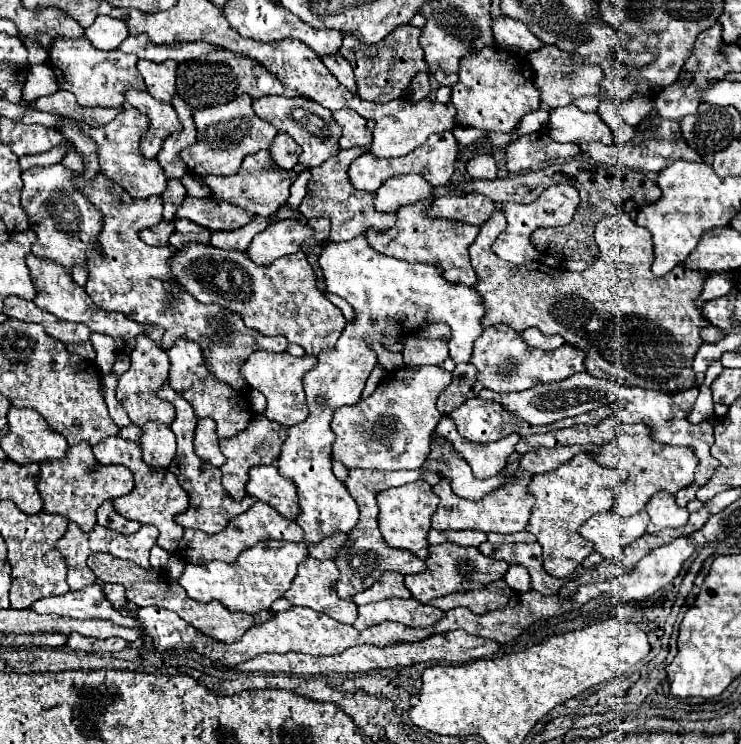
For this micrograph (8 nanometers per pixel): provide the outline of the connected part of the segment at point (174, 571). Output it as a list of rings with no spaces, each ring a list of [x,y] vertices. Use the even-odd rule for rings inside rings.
[[[173,553],[173,555],[169,557],[169,561],[167,561],[167,573],[169,573],[169,577],[179,579],[181,573],[183,573],[183,569],[185,569],[185,563]]]

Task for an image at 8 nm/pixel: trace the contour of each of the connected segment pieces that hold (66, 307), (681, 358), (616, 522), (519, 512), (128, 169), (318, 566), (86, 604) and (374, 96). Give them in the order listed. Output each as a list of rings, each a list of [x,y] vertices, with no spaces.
[[[33,253],[27,255],[27,267],[31,271],[31,279],[35,283],[35,305],[41,307],[43,311],[49,311],[53,313],[55,317],[63,319],[63,321],[79,321],[79,323],[85,323],[89,325],[93,331],[99,331],[99,333],[105,333],[105,335],[111,335],[115,341],[117,341],[117,349],[123,351],[123,353],[131,353],[133,347],[135,347],[135,335],[139,335],[139,331],[147,331],[147,335],[151,335],[151,339],[155,339],[155,343],[161,345],[161,337],[163,337],[163,331],[159,331],[159,327],[151,327],[151,325],[141,325],[141,323],[135,323],[131,319],[127,319],[123,313],[117,313],[117,311],[103,311],[101,307],[95,307],[95,303],[91,301],[91,297],[83,291],[83,287],[75,285],[69,271],[57,263],[51,263],[47,259],[39,259],[35,257]]]
[[[495,211],[491,219],[483,223],[475,243],[469,247],[471,265],[475,267],[475,273],[479,273],[479,283],[475,285],[475,289],[479,291],[487,307],[483,327],[505,323],[519,333],[527,327],[537,327],[543,335],[559,333],[569,345],[585,351],[589,375],[611,379],[617,385],[643,387],[669,395],[695,387],[695,373],[691,365],[697,349],[703,345],[701,329],[711,325],[701,307],[695,305],[695,301],[701,295],[707,277],[711,277],[713,273],[687,269],[683,267],[683,263],[679,263],[665,277],[655,277],[651,271],[651,235],[649,231],[643,231],[643,227],[637,227],[637,223],[629,215],[605,217],[597,225],[595,241],[599,245],[601,257],[581,273],[549,267],[539,261],[515,267],[513,263],[499,259],[491,251],[491,243],[505,225],[507,223],[503,219],[503,213]]]
[[[613,511],[597,513],[579,529],[579,535],[593,543],[595,551],[607,559],[621,559],[623,549],[639,539],[647,529],[647,513],[639,511],[633,517],[619,517]]]
[[[509,463],[503,471],[505,475],[519,475],[517,481],[501,487],[501,489],[495,489],[491,495],[483,497],[481,501],[467,501],[467,499],[461,499],[457,497],[451,487],[449,487],[449,481],[447,479],[441,479],[441,483],[437,483],[433,487],[433,493],[441,499],[433,517],[431,517],[431,527],[433,529],[479,529],[479,531],[497,531],[497,533],[517,533],[517,531],[525,531],[527,527],[527,521],[529,521],[529,515],[531,515],[531,509],[533,509],[533,501],[531,495],[527,495],[527,483],[533,479],[531,475],[527,473],[521,473],[519,471],[519,463]]]
[[[127,107],[103,127],[83,127],[83,123],[79,123],[79,127],[87,131],[87,135],[95,139],[95,143],[99,143],[99,163],[103,175],[119,183],[133,199],[145,199],[151,195],[161,195],[165,191],[167,177],[163,175],[157,159],[145,159],[143,155],[139,155],[139,139],[149,127],[147,115],[135,111],[133,107]]]
[[[305,559],[303,563],[299,563],[299,569],[297,569],[297,577],[291,585],[291,589],[283,595],[291,605],[299,605],[299,607],[309,607],[313,611],[319,611],[319,613],[325,613],[333,619],[337,619],[339,623],[347,623],[347,625],[353,625],[355,619],[357,619],[357,605],[353,601],[341,601],[337,597],[336,583],[339,577],[339,571],[335,567],[335,563],[331,559],[325,559],[325,561],[319,561],[319,559]]]
[[[91,585],[81,591],[69,591],[65,595],[43,598],[41,601],[35,601],[31,609],[36,613],[57,613],[73,619],[115,619],[115,623],[139,627],[139,623],[127,621],[127,617],[115,615],[115,611],[111,611],[107,599],[103,599],[103,591],[99,585]]]
[[[399,25],[399,27],[395,27],[395,31],[391,31],[391,35],[387,35],[387,39],[383,39],[377,45],[365,45],[355,37],[343,39],[343,47],[339,53],[351,63],[351,67],[355,71],[359,95],[365,101],[389,103],[393,99],[399,99],[415,73],[419,73],[419,71],[429,73],[427,63],[423,59],[423,49],[419,45],[419,33],[421,33],[421,29],[417,29],[417,27]]]

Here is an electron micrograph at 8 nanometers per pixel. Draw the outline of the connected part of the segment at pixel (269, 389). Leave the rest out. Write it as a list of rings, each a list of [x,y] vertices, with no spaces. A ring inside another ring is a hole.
[[[255,351],[251,359],[243,365],[243,377],[249,387],[261,391],[267,399],[265,417],[271,421],[277,421],[285,427],[297,425],[307,419],[307,401],[303,391],[303,375],[311,371],[317,365],[317,357],[293,357],[289,353],[267,353],[267,351]]]

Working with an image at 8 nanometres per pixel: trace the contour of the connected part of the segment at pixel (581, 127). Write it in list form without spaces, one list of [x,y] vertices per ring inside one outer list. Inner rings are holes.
[[[573,103],[551,111],[547,129],[549,135],[559,143],[613,143],[611,127],[597,113],[583,113]]]

